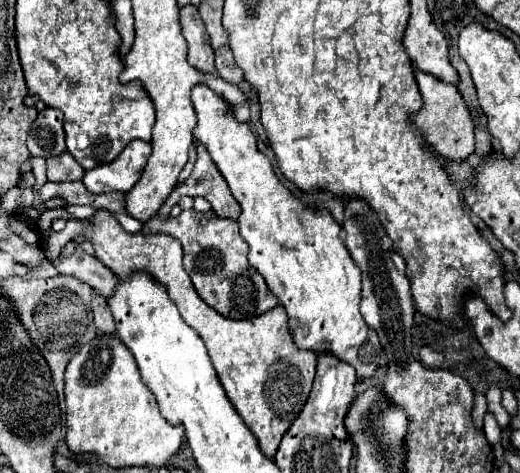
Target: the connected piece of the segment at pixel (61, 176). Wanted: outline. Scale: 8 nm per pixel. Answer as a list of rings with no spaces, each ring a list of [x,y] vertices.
[[[63,152],[63,156],[47,160],[47,180],[49,182],[83,180],[83,174],[85,170],[77,164],[77,160],[69,152]]]

